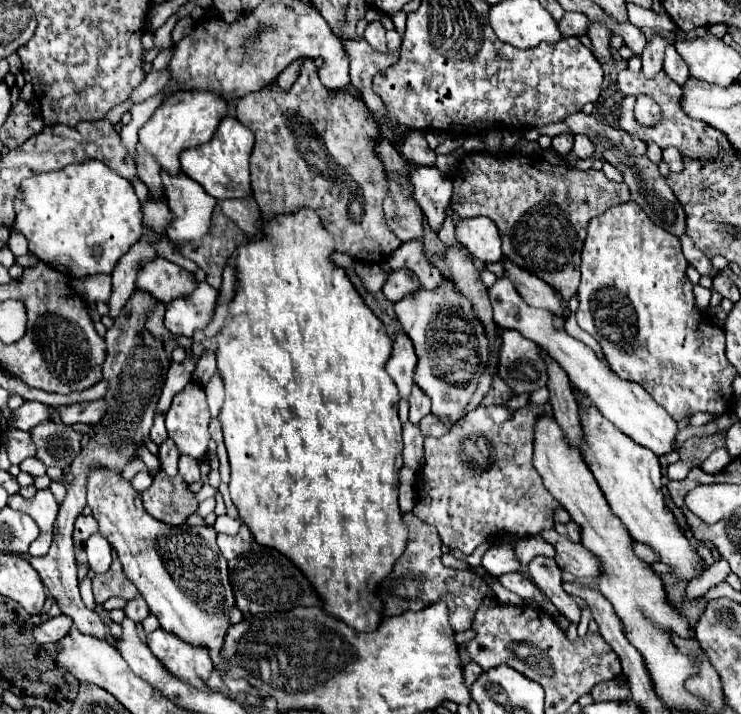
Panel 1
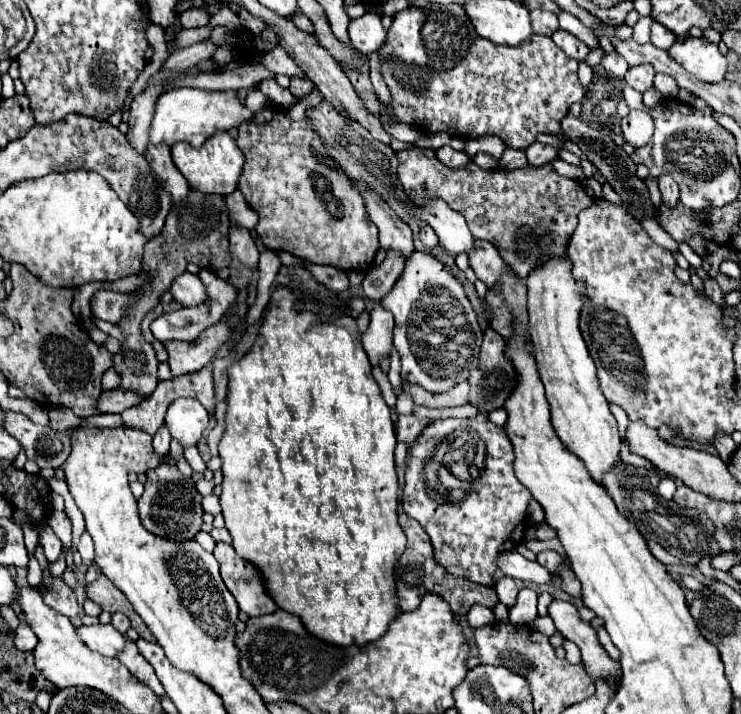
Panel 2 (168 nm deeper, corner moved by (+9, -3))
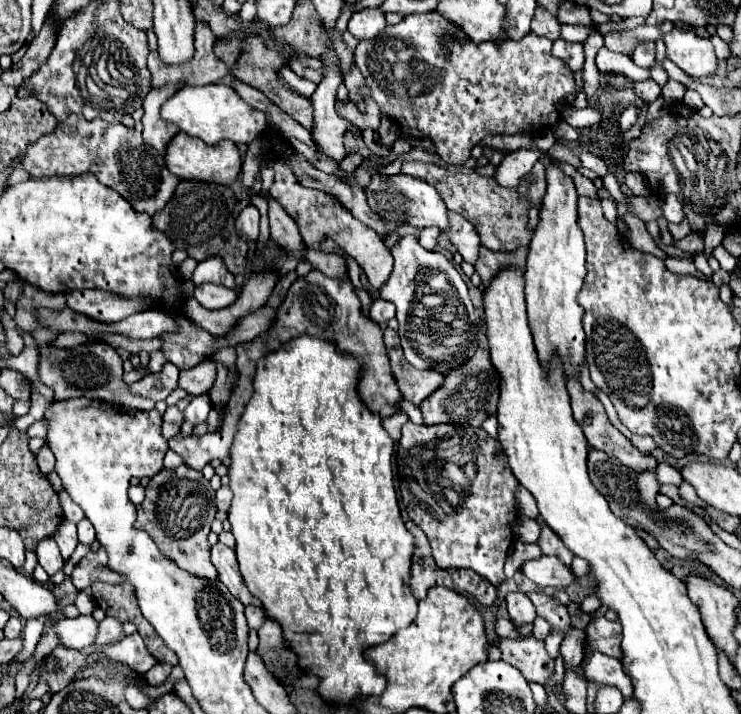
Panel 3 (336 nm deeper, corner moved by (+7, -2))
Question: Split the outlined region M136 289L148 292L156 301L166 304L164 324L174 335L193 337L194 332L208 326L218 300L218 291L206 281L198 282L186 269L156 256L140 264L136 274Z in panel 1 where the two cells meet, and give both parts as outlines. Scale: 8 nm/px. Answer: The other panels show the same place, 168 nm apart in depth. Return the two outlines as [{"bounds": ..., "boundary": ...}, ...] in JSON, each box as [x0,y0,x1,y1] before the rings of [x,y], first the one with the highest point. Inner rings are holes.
[{"bounds":[136,256,196,305],"boundary":[[[156,256],[153,260],[142,262],[136,274],[136,289],[148,292],[156,301],[161,301],[166,305],[174,298],[188,296],[194,290],[195,285],[196,280],[191,273],[161,256]]]},{"bounds":[164,281,218,337],"boundary":[[[206,281],[198,282],[194,290],[188,296],[181,296],[174,298],[166,305],[166,312],[164,314],[164,324],[166,329],[174,335],[193,337],[194,332],[199,329],[204,329],[208,326],[210,318],[214,314],[218,300],[218,291],[207,283]]]}]

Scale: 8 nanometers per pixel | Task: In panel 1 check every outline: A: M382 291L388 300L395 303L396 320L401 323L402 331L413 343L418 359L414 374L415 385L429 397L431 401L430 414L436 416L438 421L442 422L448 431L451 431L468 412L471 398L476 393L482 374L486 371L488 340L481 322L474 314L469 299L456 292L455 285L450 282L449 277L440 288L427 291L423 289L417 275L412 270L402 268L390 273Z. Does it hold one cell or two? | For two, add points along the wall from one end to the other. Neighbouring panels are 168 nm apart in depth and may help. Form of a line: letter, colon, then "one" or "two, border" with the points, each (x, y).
A: two, border (421, 287), (407, 294), (394, 302)

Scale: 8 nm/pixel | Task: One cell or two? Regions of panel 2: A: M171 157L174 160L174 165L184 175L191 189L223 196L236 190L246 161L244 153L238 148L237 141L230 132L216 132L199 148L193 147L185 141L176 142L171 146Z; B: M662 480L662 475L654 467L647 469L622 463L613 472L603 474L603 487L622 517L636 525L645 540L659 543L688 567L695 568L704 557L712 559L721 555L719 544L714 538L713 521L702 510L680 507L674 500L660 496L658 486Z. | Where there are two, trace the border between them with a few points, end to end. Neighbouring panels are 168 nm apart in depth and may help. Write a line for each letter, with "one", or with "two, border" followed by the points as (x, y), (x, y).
A: one
B: one

